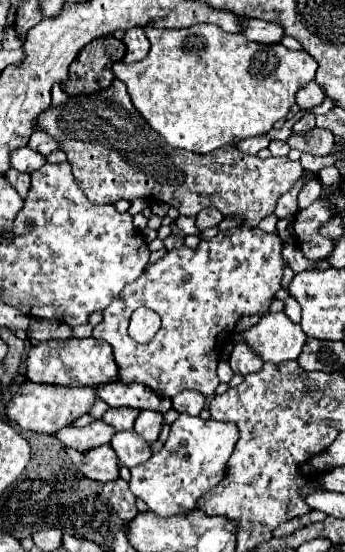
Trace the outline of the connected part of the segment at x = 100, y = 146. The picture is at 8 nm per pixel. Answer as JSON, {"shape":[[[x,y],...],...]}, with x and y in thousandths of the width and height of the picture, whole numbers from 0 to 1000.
{"shape":[[[339,141],[304,163],[212,174],[177,192],[148,192],[136,207],[107,217],[107,236],[130,236],[165,254],[171,268],[194,279],[200,297],[212,301],[217,330],[275,370],[333,370],[339,362],[426,359],[478,366],[519,380],[519,388],[530,391],[571,391],[588,377],[623,373],[646,391],[704,391],[710,409],[739,413],[768,391],[791,388],[809,355],[820,348],[838,348],[861,322],[878,315],[878,301],[867,293],[843,293],[838,286],[757,290],[751,283],[699,279],[687,264],[641,264],[641,272],[617,272],[617,279],[559,279],[542,272],[496,268],[414,217],[374,178],[362,152]]]}

